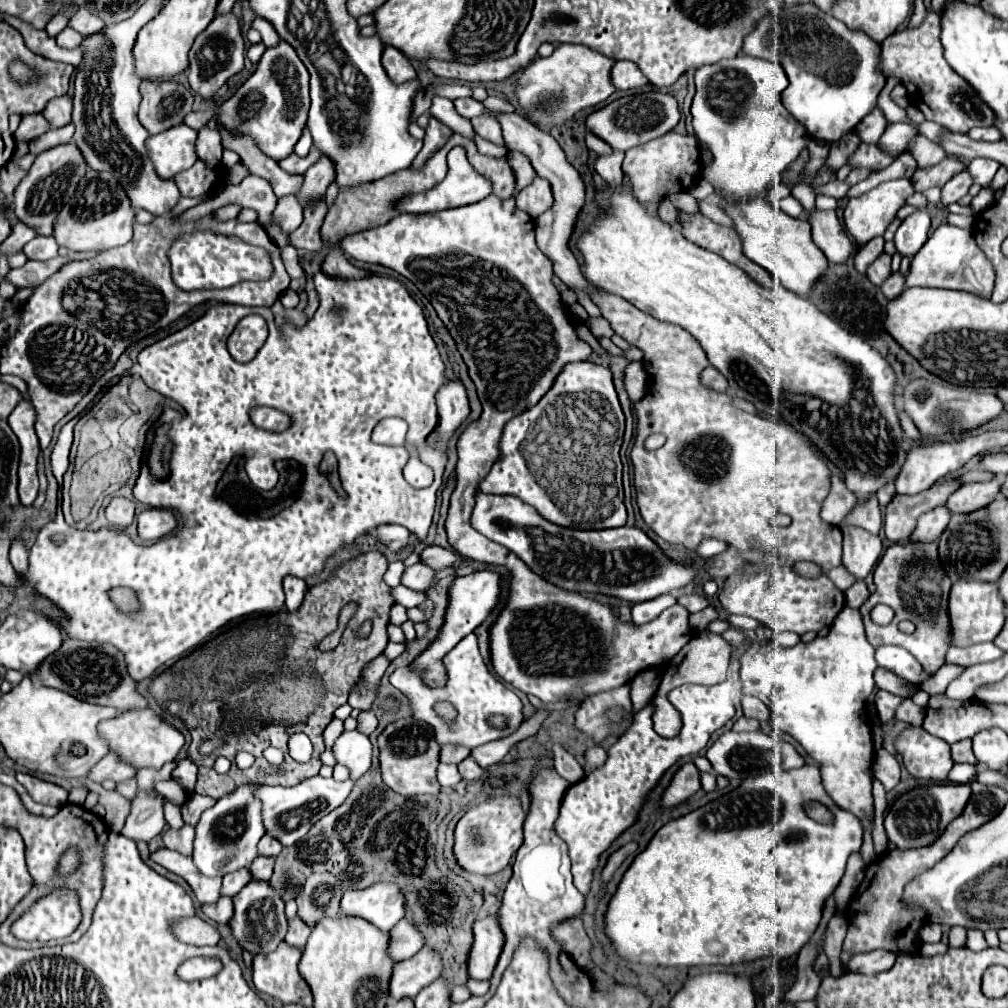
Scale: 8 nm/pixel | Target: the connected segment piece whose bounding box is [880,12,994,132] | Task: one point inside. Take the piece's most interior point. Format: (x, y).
(916, 57)

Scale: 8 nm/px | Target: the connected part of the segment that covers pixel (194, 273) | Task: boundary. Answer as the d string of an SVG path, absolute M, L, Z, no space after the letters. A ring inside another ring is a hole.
M214 232L184 234L172 244L168 256L172 262L172 278L184 290L230 288L242 280L266 280L272 274L272 262L266 250Z

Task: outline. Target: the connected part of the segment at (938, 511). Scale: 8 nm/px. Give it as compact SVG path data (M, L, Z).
M938 506L918 518L916 530L912 532L910 540L938 540L938 536L946 530L950 522L950 510L946 506Z

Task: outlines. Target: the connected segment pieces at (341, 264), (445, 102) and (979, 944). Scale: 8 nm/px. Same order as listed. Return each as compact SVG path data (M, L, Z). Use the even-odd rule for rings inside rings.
M340 244L330 248L330 254L324 260L324 264L322 264L322 272L328 274L328 276L334 276L334 278L342 278L342 280L360 280L360 278L368 276L366 270L350 264L344 258L344 254L340 250Z
M434 98L432 100L432 108L430 108L430 114L440 120L442 124L446 124L450 130L454 132L460 132L460 134L466 134L466 136L474 136L474 128L470 124L468 118L460 118L460 114L456 112L452 100L448 98Z
M968 930L968 942L966 942L966 946L968 946L970 950L974 950L974 952L984 950L988 944L986 944L986 940L984 940L982 930Z

